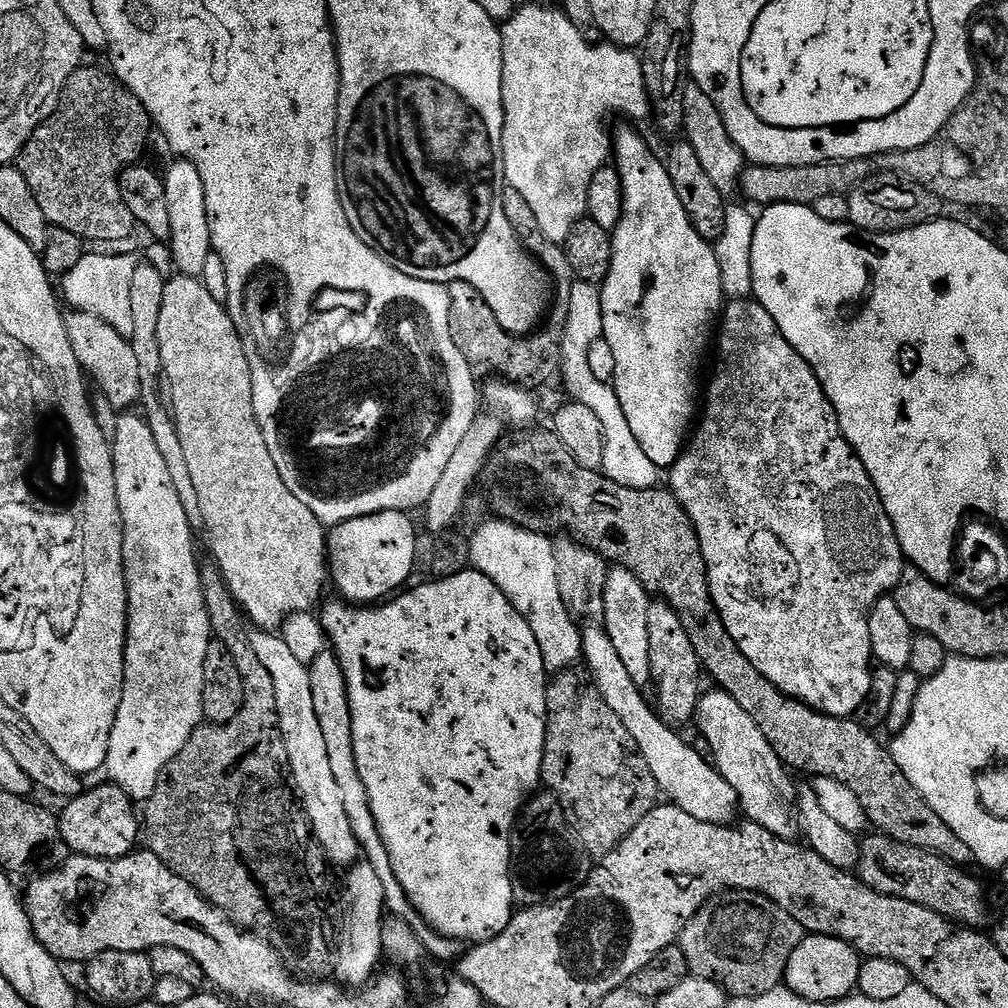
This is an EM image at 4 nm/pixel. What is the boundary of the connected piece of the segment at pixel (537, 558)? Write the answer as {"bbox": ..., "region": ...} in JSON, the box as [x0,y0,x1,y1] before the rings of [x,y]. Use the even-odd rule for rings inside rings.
{"bbox":[470,518,582,674],"region":[[[492,518],[489,524],[482,525],[470,536],[471,567],[486,574],[486,578],[490,578],[490,582],[510,598],[514,610],[530,622],[530,630],[534,630],[534,638],[538,638],[538,646],[542,650],[545,669],[552,674],[569,671],[582,660],[581,629],[568,615],[568,608],[562,602],[551,551],[540,552],[536,544],[520,544],[520,536],[522,530],[518,526]]]}

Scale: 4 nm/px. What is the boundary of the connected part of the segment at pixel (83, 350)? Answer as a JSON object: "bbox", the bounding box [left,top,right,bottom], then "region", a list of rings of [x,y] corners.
{"bbox":[64,311,140,410],"region":[[[69,311],[64,321],[70,346],[74,346],[80,367],[90,377],[91,383],[97,384],[98,392],[105,395],[117,410],[135,409],[140,402],[140,383],[131,339],[118,334],[118,330],[111,328],[105,320],[89,312]]]}

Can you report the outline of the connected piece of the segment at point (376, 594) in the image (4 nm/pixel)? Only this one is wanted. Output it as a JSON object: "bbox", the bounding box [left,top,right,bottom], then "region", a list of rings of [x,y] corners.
{"bbox":[327,510,416,606],"region":[[[404,510],[358,514],[352,520],[335,525],[327,533],[330,580],[336,583],[337,590],[341,592],[337,593],[345,601],[356,606],[372,606],[399,593],[409,583],[407,580],[411,578],[412,567],[416,564],[416,528],[408,516],[411,515]]]}

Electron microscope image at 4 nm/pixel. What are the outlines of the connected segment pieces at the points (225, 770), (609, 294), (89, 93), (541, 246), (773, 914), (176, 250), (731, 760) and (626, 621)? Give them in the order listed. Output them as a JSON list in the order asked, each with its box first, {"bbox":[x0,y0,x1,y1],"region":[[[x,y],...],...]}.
[{"bbox":[142,562,336,978],"region":[[[208,562],[201,567],[200,581],[204,591],[204,601],[206,602],[206,614],[210,618],[210,626],[215,639],[230,650],[234,658],[234,666],[238,666],[238,678],[242,678],[244,687],[244,701],[242,710],[228,724],[213,724],[211,726],[201,726],[194,730],[194,734],[182,746],[182,750],[168,763],[166,770],[160,775],[158,786],[154,794],[143,805],[142,808],[142,836],[148,844],[147,851],[153,852],[161,862],[167,866],[178,878],[186,878],[190,886],[194,886],[210,903],[231,918],[233,924],[243,928],[245,932],[262,938],[274,949],[280,959],[293,973],[299,974],[304,978],[328,978],[336,971],[336,933],[334,920],[328,917],[328,872],[326,867],[326,857],[320,850],[320,845],[316,843],[312,835],[312,826],[308,823],[308,815],[304,813],[304,808],[300,805],[299,799],[294,791],[294,785],[290,779],[288,770],[288,755],[286,754],[286,742],[282,738],[280,729],[280,719],[278,718],[278,702],[274,699],[274,678],[270,678],[270,673],[266,671],[266,666],[258,659],[258,654],[254,654],[252,645],[252,632],[246,623],[246,617],[240,610],[240,605],[230,594],[228,583],[224,580],[224,575],[215,563]]]},{"bbox":[600,128,726,470],"region":[[[620,128],[617,132],[615,129],[612,151],[624,195],[624,210],[612,233],[610,274],[600,288],[602,338],[614,354],[611,385],[618,394],[618,402],[622,402],[630,431],[638,438],[638,446],[642,446],[646,458],[650,458],[656,468],[668,470],[684,451],[686,437],[698,416],[696,395],[702,392],[700,363],[708,343],[711,340],[713,343],[714,329],[726,304],[722,273],[715,247],[694,230],[686,210],[682,210],[678,190],[674,190],[674,182],[670,182],[667,163],[661,157],[659,160],[651,146],[632,128]]]},{"bbox":[14,67,154,246],"region":[[[88,67],[79,68],[64,84],[48,119],[34,130],[28,146],[16,157],[14,166],[27,176],[30,190],[34,198],[38,198],[38,206],[42,206],[42,214],[46,214],[52,228],[70,230],[70,234],[78,234],[86,242],[97,240],[100,243],[97,245],[108,246],[104,244],[128,240],[132,231],[137,231],[134,214],[130,214],[126,202],[122,202],[120,175],[126,168],[145,159],[148,135],[154,132],[154,125],[142,102],[138,102],[133,92],[111,71]]]},{"bbox":[447,187,574,390],"region":[[[509,187],[503,189],[502,210],[524,249],[544,265],[549,277],[554,281],[554,299],[551,301],[550,311],[539,330],[527,336],[511,336],[506,330],[502,330],[494,310],[486,306],[482,294],[478,294],[474,286],[455,280],[447,285],[450,294],[452,337],[458,350],[462,350],[466,362],[481,377],[484,375],[484,378],[509,380],[511,384],[518,384],[521,388],[537,390],[536,388],[542,387],[552,375],[555,377],[560,371],[562,338],[566,330],[566,318],[570,314],[570,290],[574,277],[568,255],[564,252],[564,244],[556,244],[546,238],[546,234],[542,234],[542,226],[538,226],[538,218],[534,218],[530,202],[526,202],[526,198],[518,194],[518,190]]]},{"bbox":[678,892,805,998],"region":[[[721,892],[700,907],[698,914],[680,933],[678,946],[682,954],[686,954],[691,975],[718,982],[718,986],[722,986],[729,997],[739,998],[770,994],[770,990],[781,987],[784,984],[786,962],[790,962],[790,954],[794,954],[798,942],[802,942],[805,935],[803,926],[790,918],[782,906],[770,902],[770,898],[759,896],[756,892]]]},{"bbox":[163,159,214,278],"region":[[[173,159],[168,172],[163,173],[166,186],[166,203],[170,213],[170,238],[166,242],[172,249],[172,263],[175,271],[182,276],[199,278],[206,267],[206,261],[214,250],[210,238],[210,218],[206,206],[206,190],[202,174],[195,164],[183,159]]]},{"bbox":[694,690,798,837],"region":[[[719,690],[705,691],[700,697],[694,717],[695,727],[700,727],[708,748],[712,751],[714,767],[734,786],[738,808],[751,823],[770,830],[770,834],[791,837],[798,824],[796,810],[797,785],[792,785],[793,777],[789,769],[774,754],[766,734],[758,730],[754,718],[730,698],[730,694]]]},{"bbox":[602,566,653,690],"region":[[[616,566],[609,571],[604,591],[602,626],[610,634],[610,642],[614,642],[614,650],[618,650],[618,658],[622,658],[630,678],[634,678],[641,690],[647,689],[647,684],[649,687],[653,683],[650,670],[649,603],[648,591],[634,574],[630,574],[630,570]]]}]

